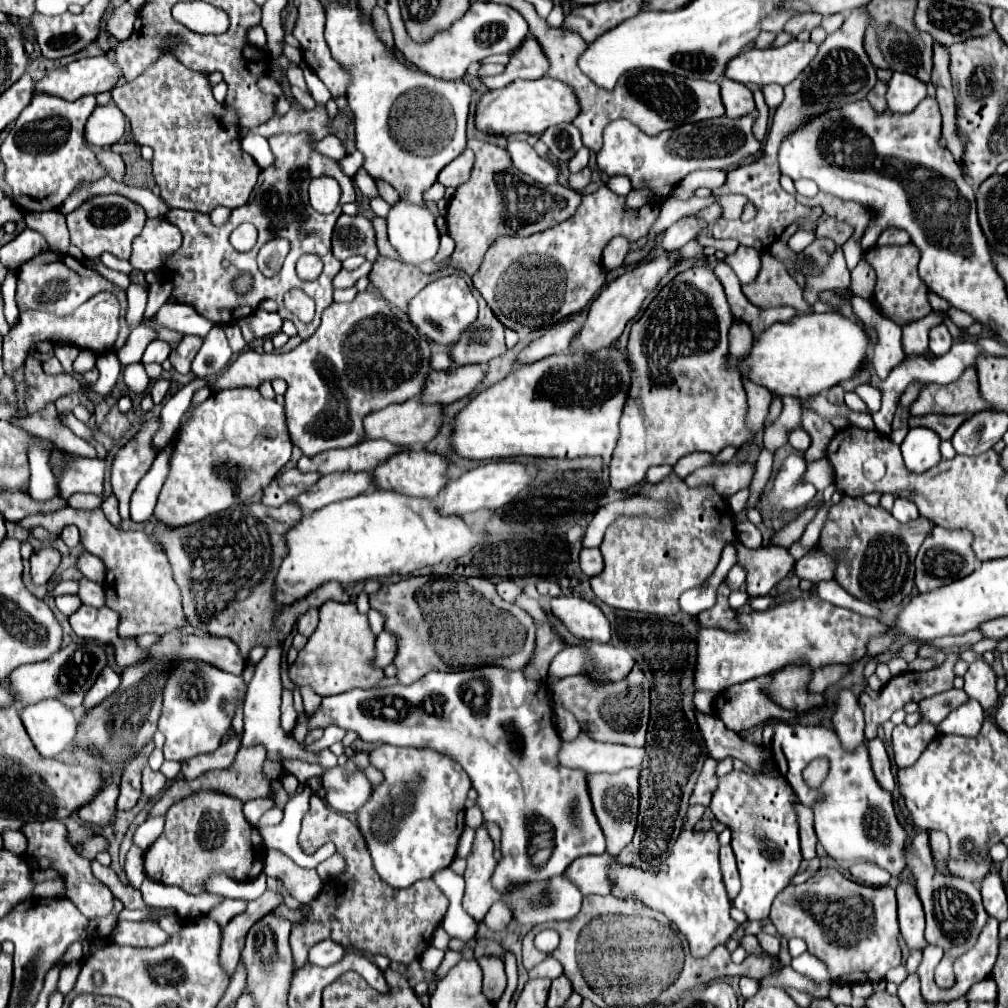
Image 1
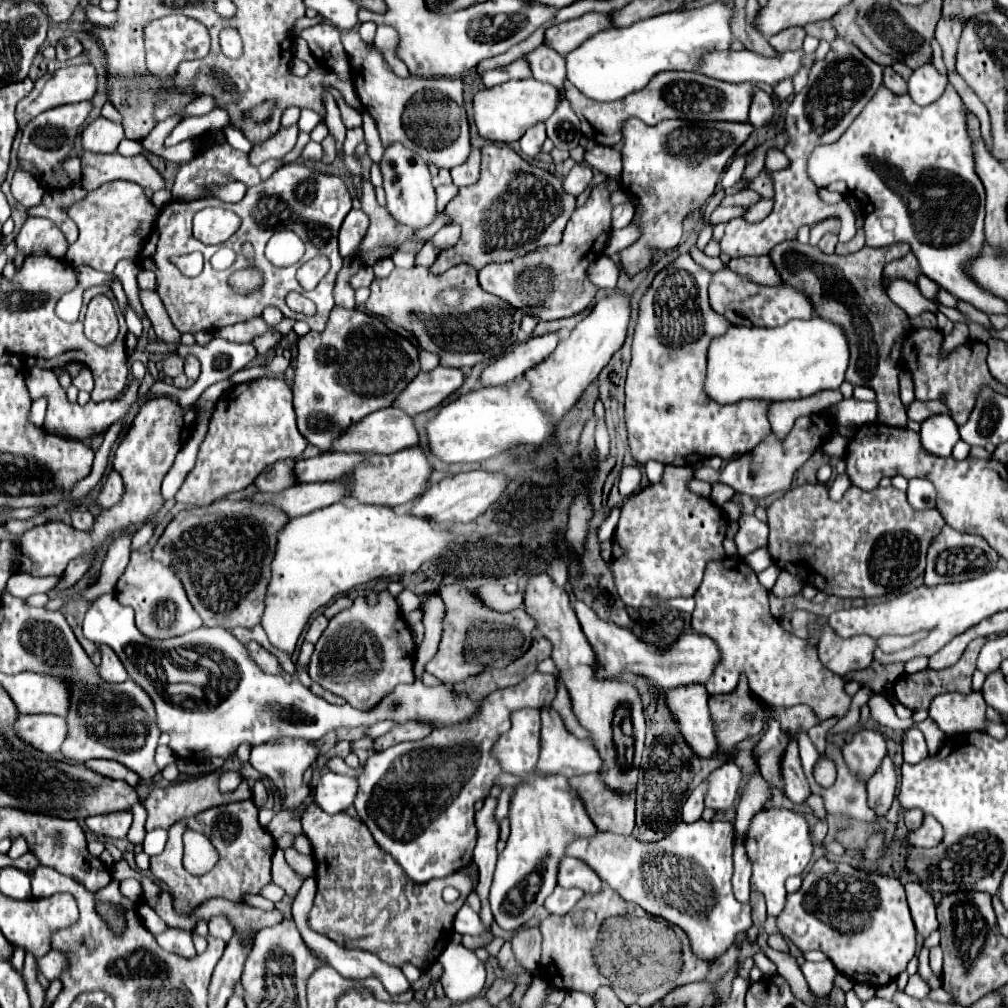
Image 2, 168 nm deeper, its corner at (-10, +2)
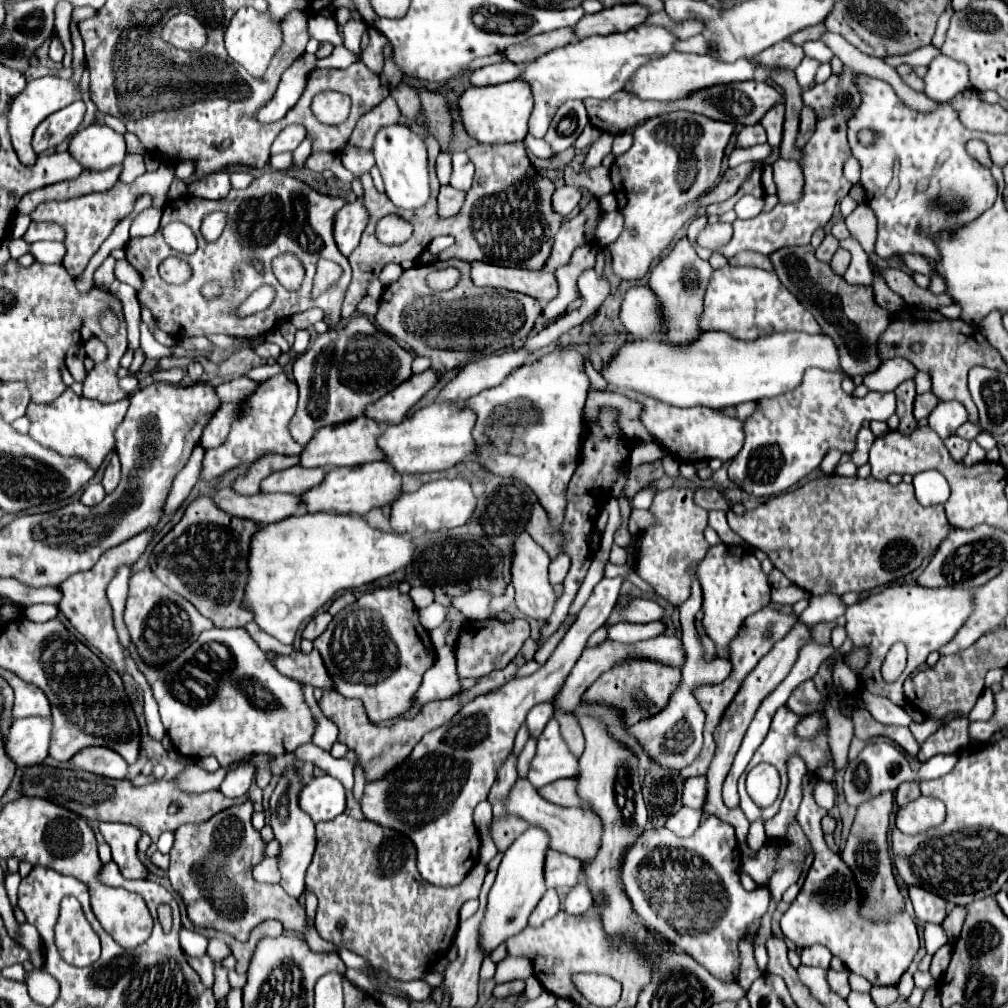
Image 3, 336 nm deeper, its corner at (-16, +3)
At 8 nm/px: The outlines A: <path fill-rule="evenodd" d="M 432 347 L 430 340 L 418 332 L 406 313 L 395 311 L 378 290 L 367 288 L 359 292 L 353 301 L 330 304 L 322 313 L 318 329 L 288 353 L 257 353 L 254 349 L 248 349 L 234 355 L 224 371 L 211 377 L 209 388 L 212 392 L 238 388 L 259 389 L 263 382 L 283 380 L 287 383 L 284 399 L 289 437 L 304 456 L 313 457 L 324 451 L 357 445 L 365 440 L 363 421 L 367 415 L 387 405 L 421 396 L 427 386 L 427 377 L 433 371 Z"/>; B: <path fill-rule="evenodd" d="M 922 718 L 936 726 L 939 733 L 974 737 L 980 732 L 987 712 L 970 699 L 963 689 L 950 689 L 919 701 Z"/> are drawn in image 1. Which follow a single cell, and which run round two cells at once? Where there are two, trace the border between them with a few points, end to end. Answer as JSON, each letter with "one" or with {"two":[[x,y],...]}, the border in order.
{"A":"one","B":{"two":[[970,699],[955,708],[937,728]]}}

